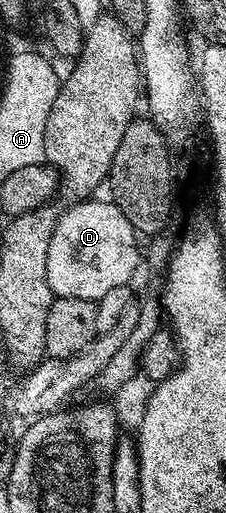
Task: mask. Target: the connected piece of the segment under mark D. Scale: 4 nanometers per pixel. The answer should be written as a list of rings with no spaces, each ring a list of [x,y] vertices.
[[[78,200],[66,211],[57,215],[54,231],[48,240],[48,260],[46,261],[46,279],[48,288],[52,288],[55,298],[79,298],[97,303],[99,298],[108,296],[112,288],[130,286],[134,273],[138,270],[139,235],[134,233],[128,216],[120,212],[113,201],[94,202],[95,200]]]

